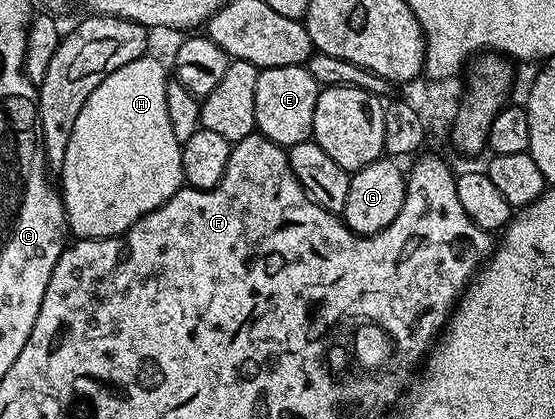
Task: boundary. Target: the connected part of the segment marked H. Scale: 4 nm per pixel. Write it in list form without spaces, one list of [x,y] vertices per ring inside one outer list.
[[[152,57],[139,58],[118,68],[118,72],[110,72],[110,76],[90,92],[90,100],[86,100],[82,112],[78,112],[78,120],[74,120],[74,132],[70,144],[66,144],[64,167],[58,171],[58,182],[60,178],[69,231],[76,234],[77,239],[116,238],[125,234],[139,218],[166,204],[170,196],[185,185],[182,144],[174,136],[166,112],[170,74]]]

